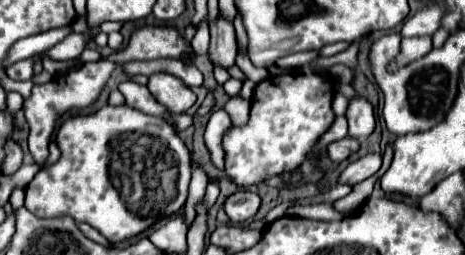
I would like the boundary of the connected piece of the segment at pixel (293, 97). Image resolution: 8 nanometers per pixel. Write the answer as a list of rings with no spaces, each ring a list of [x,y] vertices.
[[[279,74],[259,82],[251,98],[247,124],[231,126],[221,142],[229,180],[249,188],[299,170],[335,120],[331,102],[333,80],[329,74]]]

